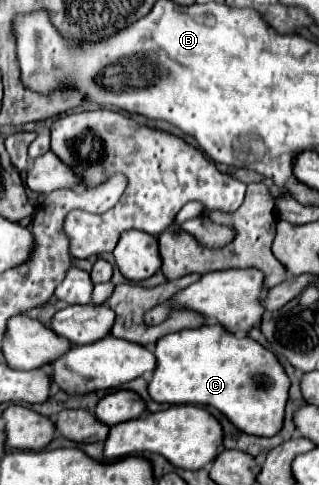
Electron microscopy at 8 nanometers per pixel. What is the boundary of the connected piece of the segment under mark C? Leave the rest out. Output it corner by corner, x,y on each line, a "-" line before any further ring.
219,323
203,325
161,337
155,357
157,369
149,381
149,395
155,401
215,407
241,431
259,437
271,437
283,429
291,381
277,357
251,337
237,339

